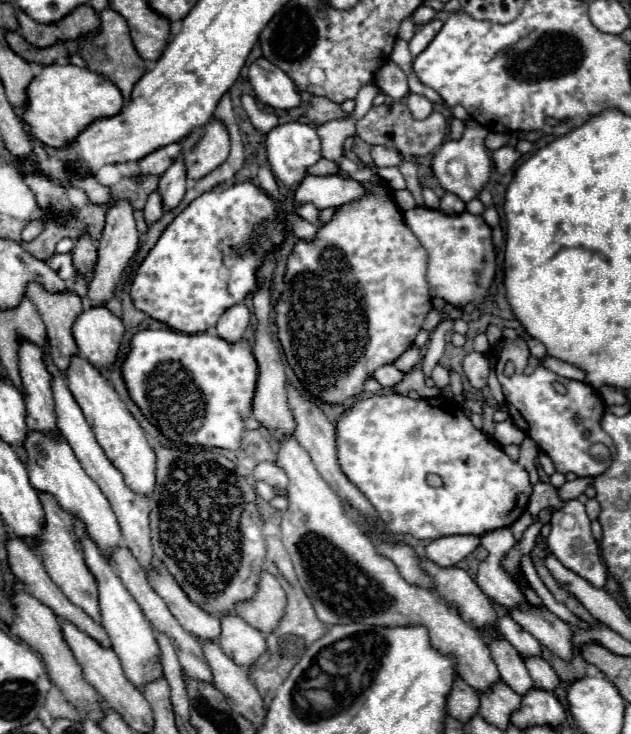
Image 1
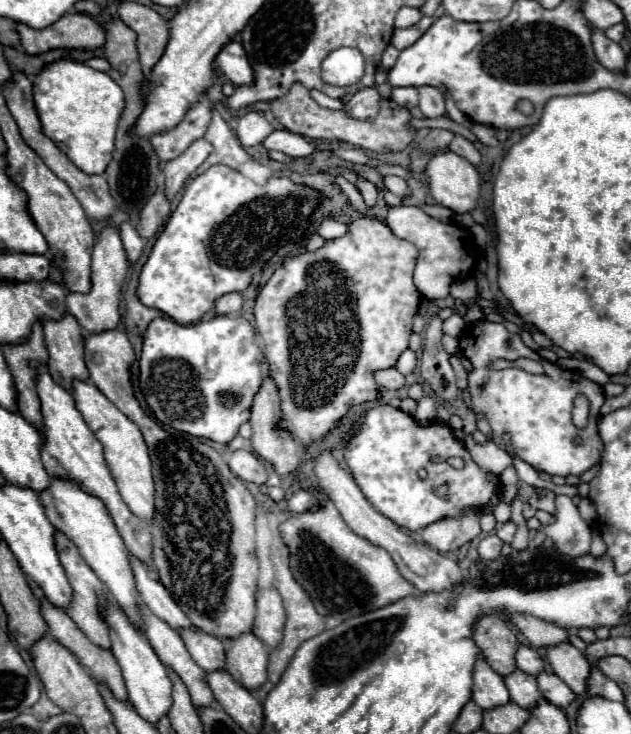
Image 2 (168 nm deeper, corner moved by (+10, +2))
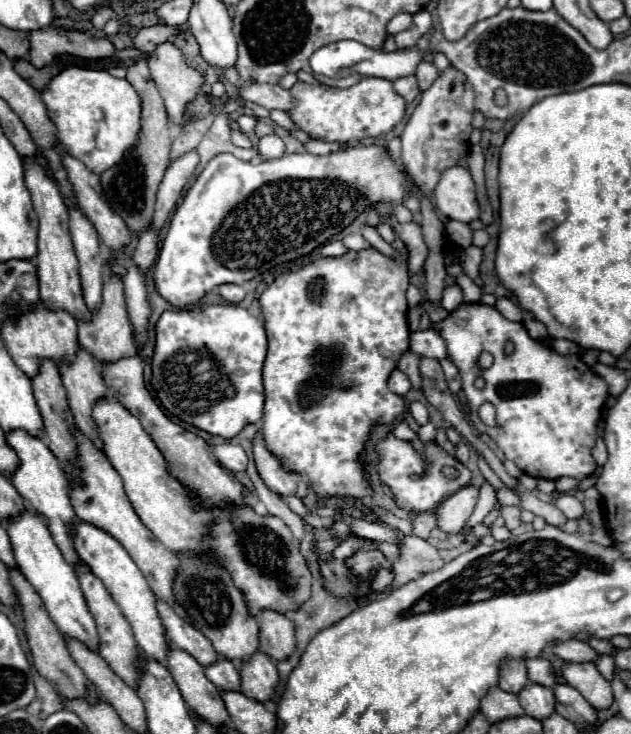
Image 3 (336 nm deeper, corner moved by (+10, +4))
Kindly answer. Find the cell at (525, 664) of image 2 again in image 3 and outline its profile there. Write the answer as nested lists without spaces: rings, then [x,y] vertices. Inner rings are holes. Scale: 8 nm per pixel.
[[[528,658],[526,660],[526,668],[528,668],[528,680],[534,684],[542,684],[552,688],[556,684],[556,676],[552,672],[552,664],[544,658]]]

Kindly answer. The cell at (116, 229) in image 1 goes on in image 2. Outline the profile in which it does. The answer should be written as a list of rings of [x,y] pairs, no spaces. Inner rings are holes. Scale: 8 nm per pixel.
[[[104,228],[102,236],[96,240],[94,252],[92,252],[92,290],[88,294],[76,294],[68,292],[66,306],[68,312],[78,320],[80,328],[88,334],[98,334],[98,330],[114,330],[120,324],[120,292],[122,282],[128,272],[128,260],[126,252],[120,240],[120,234],[116,228]]]

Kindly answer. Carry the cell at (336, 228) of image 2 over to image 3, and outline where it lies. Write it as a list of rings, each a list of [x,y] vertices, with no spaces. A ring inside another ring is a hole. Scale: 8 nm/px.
[[[356,232],[346,234],[346,236],[342,238],[342,242],[344,242],[344,246],[346,246],[348,250],[362,250],[362,248],[370,248],[370,244],[362,238],[362,234],[356,234]]]

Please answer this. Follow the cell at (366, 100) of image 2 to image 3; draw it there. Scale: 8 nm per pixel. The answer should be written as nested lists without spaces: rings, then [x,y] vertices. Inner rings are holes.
[[[364,78],[352,88],[320,88],[306,82],[298,82],[294,88],[298,106],[290,112],[290,118],[310,136],[326,142],[354,144],[366,138],[376,138],[390,132],[404,116],[406,102],[392,88],[392,82],[382,78]]]

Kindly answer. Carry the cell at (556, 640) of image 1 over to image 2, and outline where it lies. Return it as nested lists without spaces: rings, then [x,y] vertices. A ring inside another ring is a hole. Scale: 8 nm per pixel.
[[[560,644],[548,648],[548,662],[558,678],[570,686],[574,694],[586,692],[586,680],[590,676],[590,662],[572,644]]]

